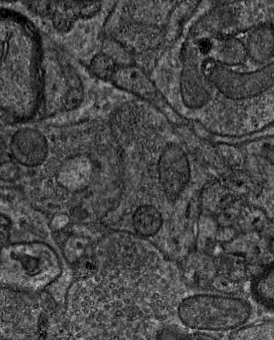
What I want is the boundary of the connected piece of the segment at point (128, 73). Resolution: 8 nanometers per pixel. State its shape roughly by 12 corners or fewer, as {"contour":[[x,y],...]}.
{"contour":[[136,65],[117,66],[111,81],[152,101],[157,89]]}

